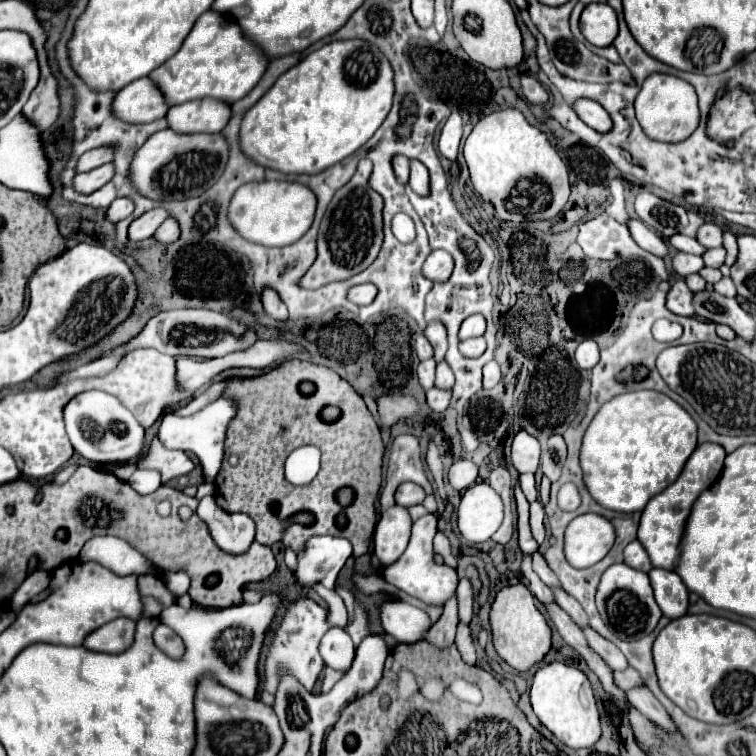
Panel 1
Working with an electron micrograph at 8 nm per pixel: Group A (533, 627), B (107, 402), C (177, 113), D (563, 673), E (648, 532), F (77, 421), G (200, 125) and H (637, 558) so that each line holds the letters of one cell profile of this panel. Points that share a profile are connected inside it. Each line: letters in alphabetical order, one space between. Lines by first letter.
A
B F
C G
D
E
H

